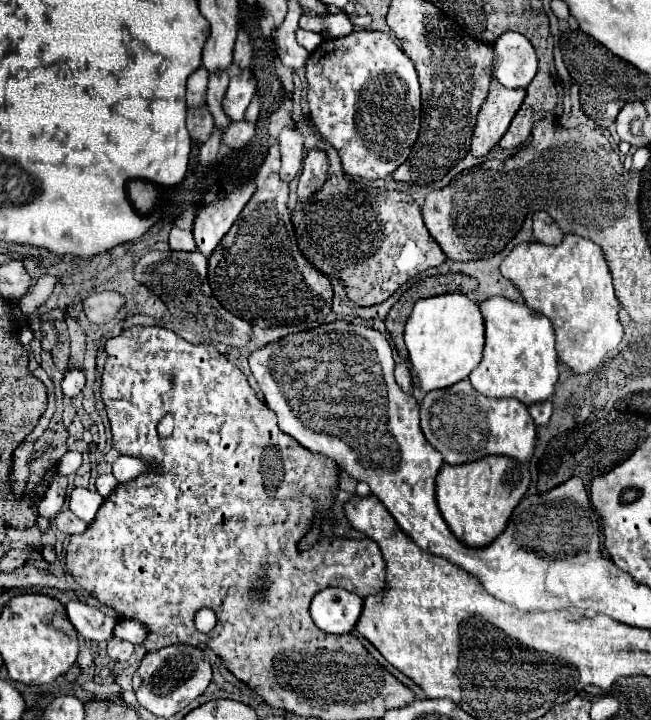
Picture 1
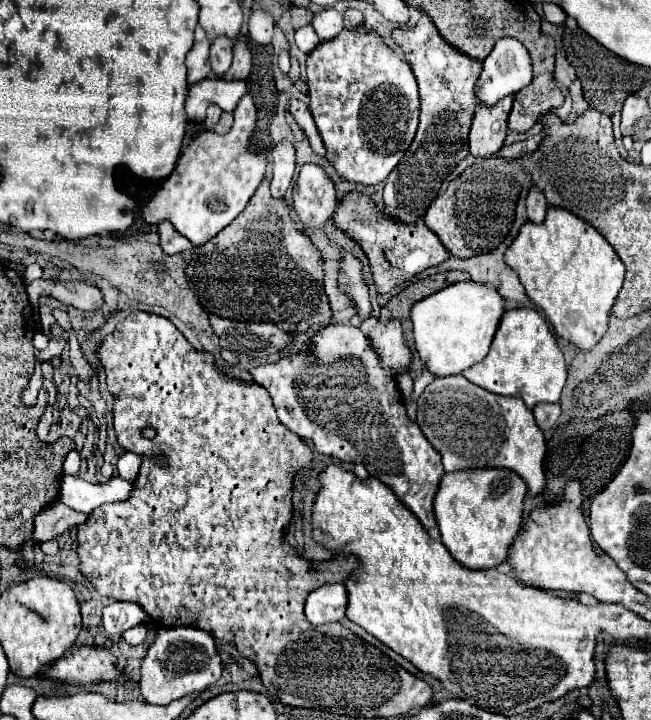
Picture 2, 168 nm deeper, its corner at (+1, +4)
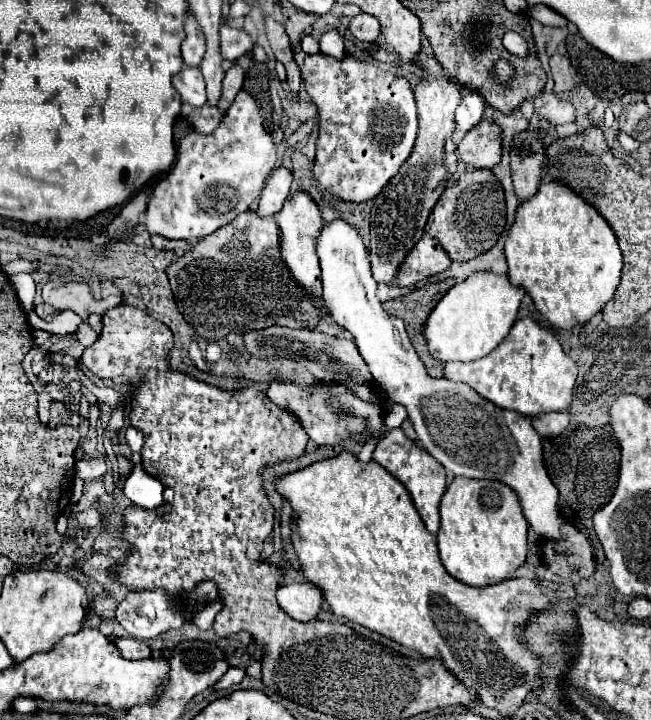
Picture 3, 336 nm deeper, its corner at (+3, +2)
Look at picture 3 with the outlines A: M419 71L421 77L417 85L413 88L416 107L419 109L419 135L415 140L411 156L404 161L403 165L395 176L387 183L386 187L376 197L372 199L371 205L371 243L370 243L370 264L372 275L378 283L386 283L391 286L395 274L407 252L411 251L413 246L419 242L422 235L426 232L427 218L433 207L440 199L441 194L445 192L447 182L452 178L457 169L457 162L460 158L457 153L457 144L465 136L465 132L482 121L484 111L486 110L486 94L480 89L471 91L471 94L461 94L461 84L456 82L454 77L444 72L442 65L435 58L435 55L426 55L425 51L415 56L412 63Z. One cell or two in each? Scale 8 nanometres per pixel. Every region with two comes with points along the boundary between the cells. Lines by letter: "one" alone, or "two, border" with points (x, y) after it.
A: two, border (463, 97), (454, 113), (453, 141), (456, 144)

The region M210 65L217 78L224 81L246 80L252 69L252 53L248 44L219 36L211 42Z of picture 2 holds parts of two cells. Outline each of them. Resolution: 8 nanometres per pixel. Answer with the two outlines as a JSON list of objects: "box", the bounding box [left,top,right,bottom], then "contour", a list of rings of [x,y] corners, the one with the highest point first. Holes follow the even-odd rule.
[{"box":[210,36,236,78],"contour":[[[219,36],[211,42],[210,46],[210,65],[217,78],[224,78],[225,73],[231,67],[233,60],[233,46],[236,40]]]},{"box":[224,40,252,81],"contour":[[[236,40],[233,46],[233,60],[231,67],[225,73],[224,81],[246,80],[252,69],[252,53],[248,44]]]}]

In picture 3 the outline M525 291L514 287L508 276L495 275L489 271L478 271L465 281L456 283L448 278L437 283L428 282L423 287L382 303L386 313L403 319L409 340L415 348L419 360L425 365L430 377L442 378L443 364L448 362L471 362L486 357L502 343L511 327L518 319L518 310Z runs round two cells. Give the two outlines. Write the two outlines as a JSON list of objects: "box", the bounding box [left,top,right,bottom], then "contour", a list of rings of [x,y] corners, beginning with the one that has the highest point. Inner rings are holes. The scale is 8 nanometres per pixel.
[{"box":[421,271,525,364],"contour":[[[478,271],[445,292],[429,313],[421,333],[428,354],[441,364],[471,362],[486,357],[502,343],[518,319],[518,310],[525,291],[514,287],[508,276]]]},{"box":[382,278,456,378],"contour":[[[452,278],[437,283],[428,282],[403,297],[400,296],[382,303],[386,313],[403,319],[407,335],[419,360],[425,365],[428,375],[434,378],[442,378],[443,364],[438,362],[438,359],[432,359],[431,354],[428,354],[421,329],[437,302],[453,285],[456,285],[456,281]]]}]

